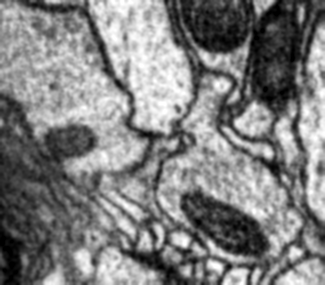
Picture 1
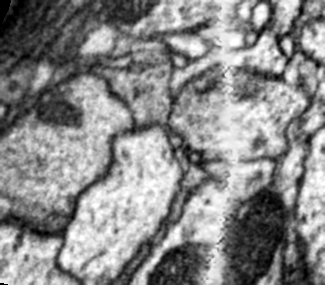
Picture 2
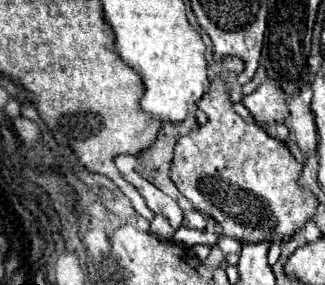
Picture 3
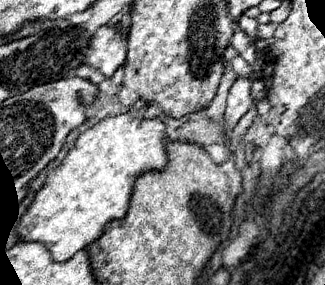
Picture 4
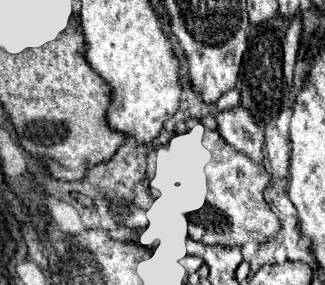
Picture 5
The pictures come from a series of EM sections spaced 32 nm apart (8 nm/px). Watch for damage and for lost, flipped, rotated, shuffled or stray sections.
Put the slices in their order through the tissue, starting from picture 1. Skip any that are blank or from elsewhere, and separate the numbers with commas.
1, 3, 4, 5, 2

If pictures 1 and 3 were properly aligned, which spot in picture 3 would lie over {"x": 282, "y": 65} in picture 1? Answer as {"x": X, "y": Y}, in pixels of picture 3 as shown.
{"x": 296, "y": 43}

